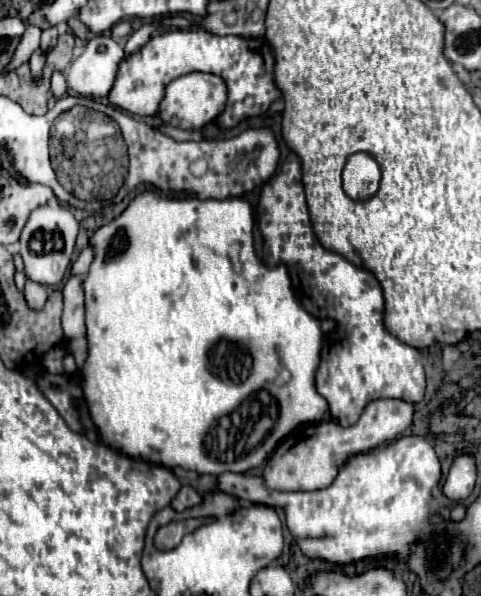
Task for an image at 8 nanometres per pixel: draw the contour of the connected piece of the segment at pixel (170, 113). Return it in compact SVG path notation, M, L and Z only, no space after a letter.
M188 73L172 81L166 89L166 97L160 105L160 119L172 127L180 129L202 129L210 121L214 121L226 103L226 85L216 75L208 73Z

